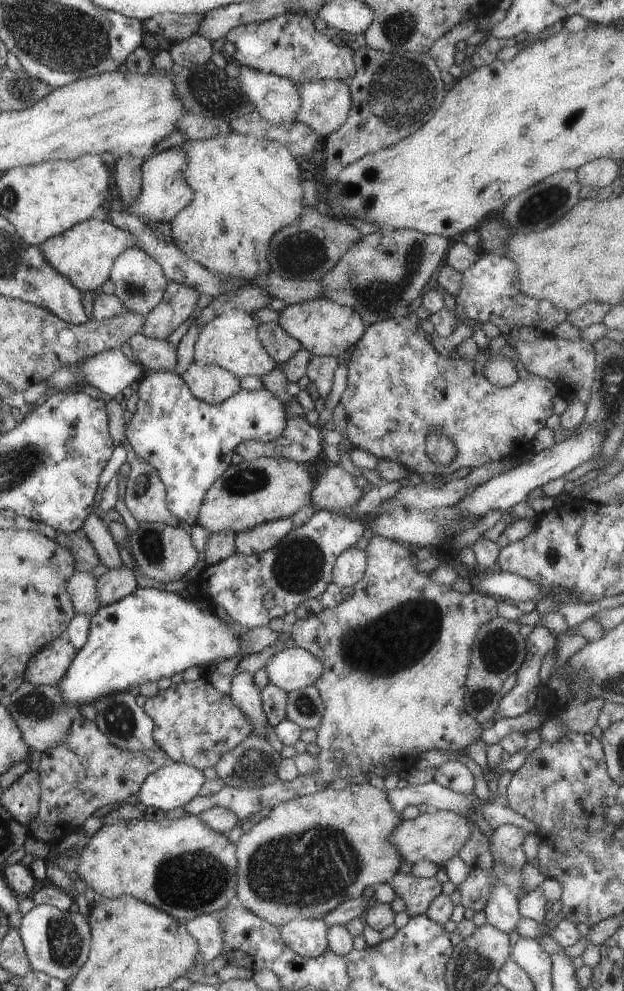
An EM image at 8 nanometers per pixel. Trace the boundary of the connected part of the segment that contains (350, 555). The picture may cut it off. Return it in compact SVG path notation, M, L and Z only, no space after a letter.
M352 546L338 556L333 568L332 580L341 589L346 586L354 586L362 580L367 567L367 554Z

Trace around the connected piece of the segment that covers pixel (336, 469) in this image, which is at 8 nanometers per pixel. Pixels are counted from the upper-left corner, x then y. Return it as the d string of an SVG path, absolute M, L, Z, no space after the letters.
M340 464L328 466L314 483L311 503L315 509L341 511L346 506L355 508L364 494L356 485L356 474L350 474Z

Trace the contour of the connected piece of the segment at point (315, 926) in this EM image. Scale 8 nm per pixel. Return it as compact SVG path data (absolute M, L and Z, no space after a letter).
M296 919L280 927L282 940L304 958L316 958L328 949L329 926L320 919Z

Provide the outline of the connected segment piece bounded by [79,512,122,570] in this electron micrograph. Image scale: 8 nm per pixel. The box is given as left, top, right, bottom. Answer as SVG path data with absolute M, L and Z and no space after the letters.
M96 512L82 522L80 533L86 535L93 544L101 563L108 569L118 570L121 566L118 548L110 532L109 526Z

